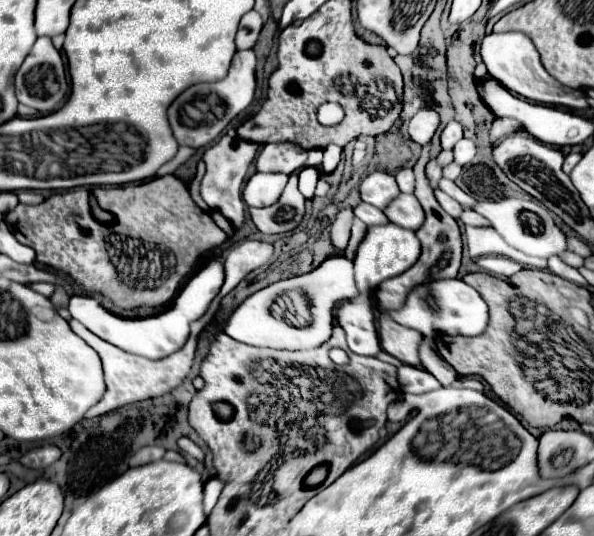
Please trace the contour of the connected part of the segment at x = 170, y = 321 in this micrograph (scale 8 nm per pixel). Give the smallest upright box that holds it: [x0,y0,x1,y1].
[68,260,224,360]

